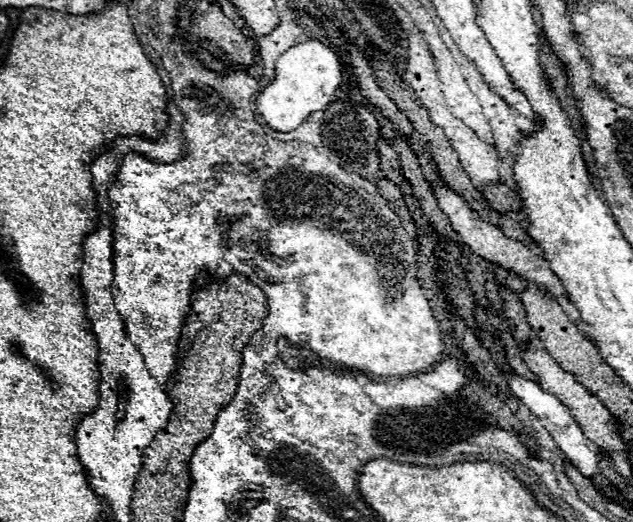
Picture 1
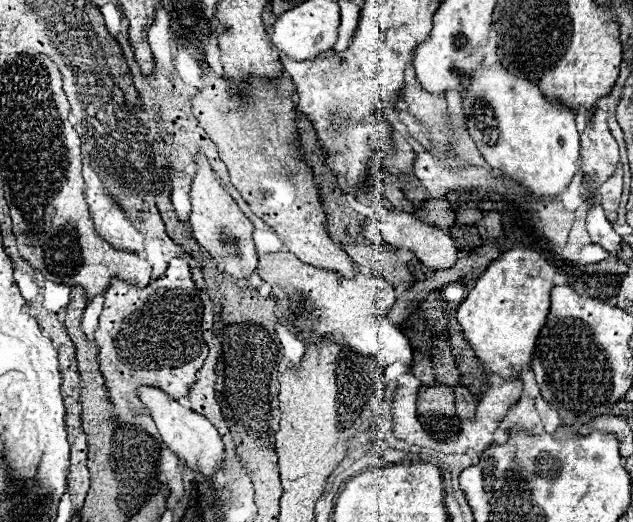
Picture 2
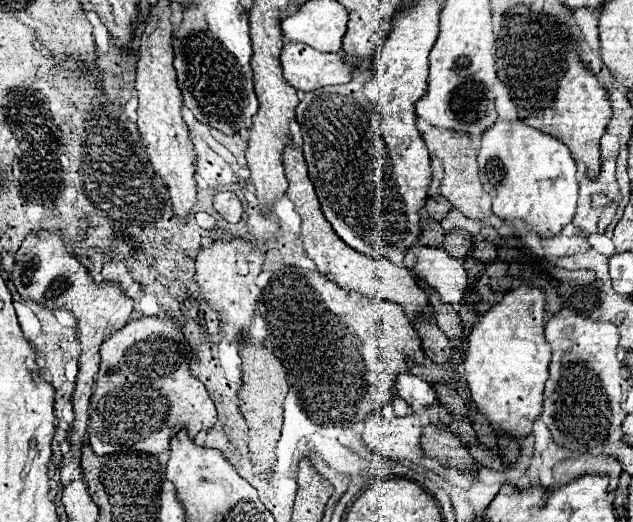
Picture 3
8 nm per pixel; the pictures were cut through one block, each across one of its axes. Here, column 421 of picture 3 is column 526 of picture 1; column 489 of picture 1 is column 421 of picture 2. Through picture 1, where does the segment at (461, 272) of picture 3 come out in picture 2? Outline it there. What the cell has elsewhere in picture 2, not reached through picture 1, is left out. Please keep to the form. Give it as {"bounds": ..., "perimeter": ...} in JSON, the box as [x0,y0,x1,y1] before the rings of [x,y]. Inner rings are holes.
{"bounds":[362,210,458,270],"perimeter":[[[390,210],[382,222],[372,222],[372,220],[364,218],[364,226],[362,226],[364,232],[370,226],[374,226],[380,232],[380,236],[384,236],[384,240],[390,242],[392,246],[412,250],[416,254],[416,258],[420,262],[424,262],[428,268],[432,268],[432,270],[450,268],[450,266],[454,266],[454,262],[458,258],[458,250],[456,250],[456,246],[454,246],[454,242],[452,242],[452,238],[448,234],[444,234],[438,226],[420,222],[418,218],[414,218],[412,214],[408,214],[404,210]],[[382,226],[384,226],[384,234],[382,234]]]}

